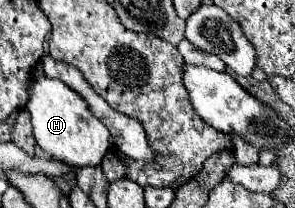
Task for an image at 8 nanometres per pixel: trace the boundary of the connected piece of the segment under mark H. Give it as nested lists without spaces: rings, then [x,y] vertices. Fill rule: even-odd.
[[[47,77],[35,79],[35,83],[31,85],[31,97],[27,109],[31,113],[31,125],[37,145],[53,159],[59,159],[73,167],[99,165],[105,153],[115,147],[113,135],[93,115],[89,105],[85,105],[85,99],[73,89],[69,89],[69,85],[57,79]]]

